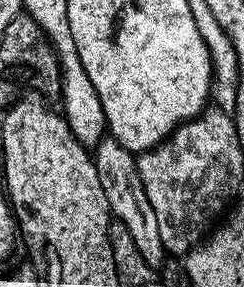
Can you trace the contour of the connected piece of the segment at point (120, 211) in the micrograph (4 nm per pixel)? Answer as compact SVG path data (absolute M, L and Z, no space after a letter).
M106 135L94 147L94 160L98 183L102 183L102 191L106 191L111 216L122 222L126 231L130 231L134 247L138 247L142 259L146 259L149 267L160 267L164 264L166 254L162 235L158 235L158 215L154 215L154 207L150 207L150 199L146 199L146 187L142 187L136 157L126 147L122 147L122 143L118 143L111 135Z

